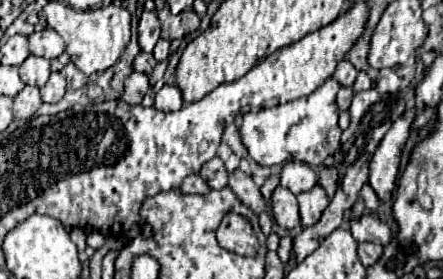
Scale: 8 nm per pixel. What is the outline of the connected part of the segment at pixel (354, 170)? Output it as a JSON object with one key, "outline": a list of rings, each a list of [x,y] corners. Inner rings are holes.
{"outline":[[[370,87],[368,91],[362,91],[362,93],[356,93],[354,95],[352,105],[350,105],[350,115],[352,115],[350,127],[342,133],[342,143],[338,147],[338,153],[334,153],[334,161],[336,161],[338,173],[340,173],[338,191],[332,197],[330,205],[324,209],[320,221],[314,223],[314,225],[310,225],[310,227],[306,227],[306,229],[302,229],[294,237],[292,257],[298,263],[304,261],[304,257],[310,255],[320,245],[320,241],[324,241],[334,229],[338,229],[342,225],[342,219],[344,219],[346,211],[356,203],[362,185],[368,181],[368,163],[370,163],[376,147],[380,145],[382,137],[392,127],[392,123],[398,117],[404,115],[404,111],[406,111],[406,99],[400,93],[398,95],[388,95],[388,93],[378,93],[376,87]]]}

